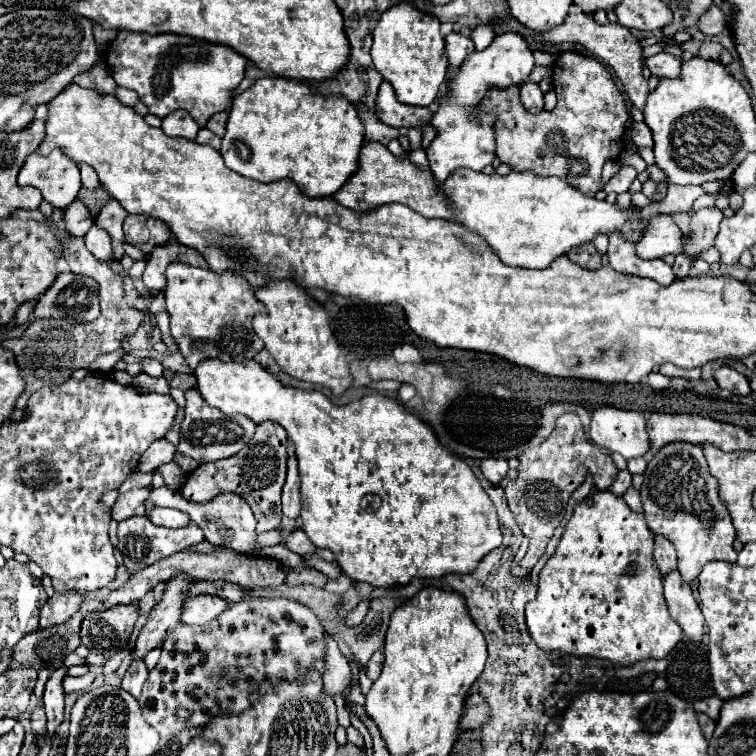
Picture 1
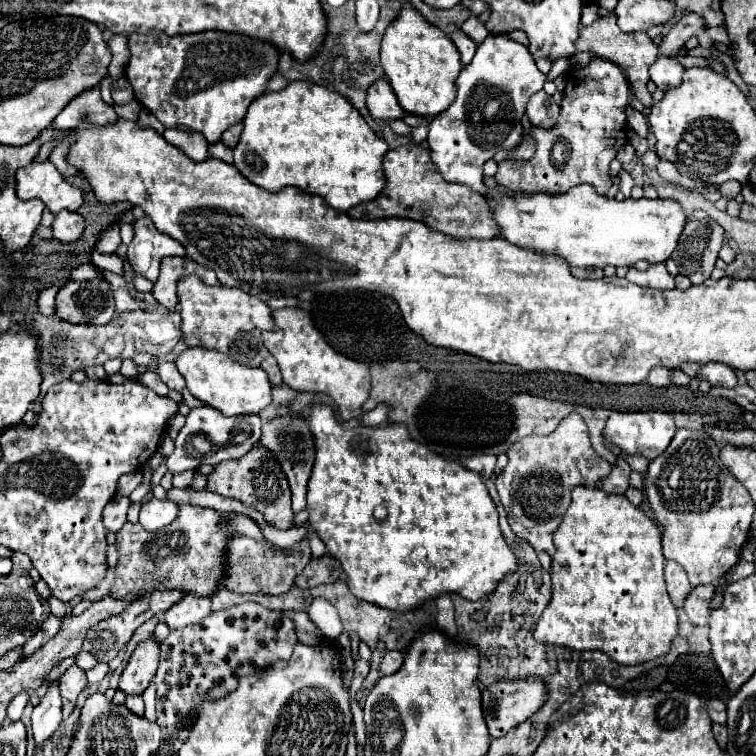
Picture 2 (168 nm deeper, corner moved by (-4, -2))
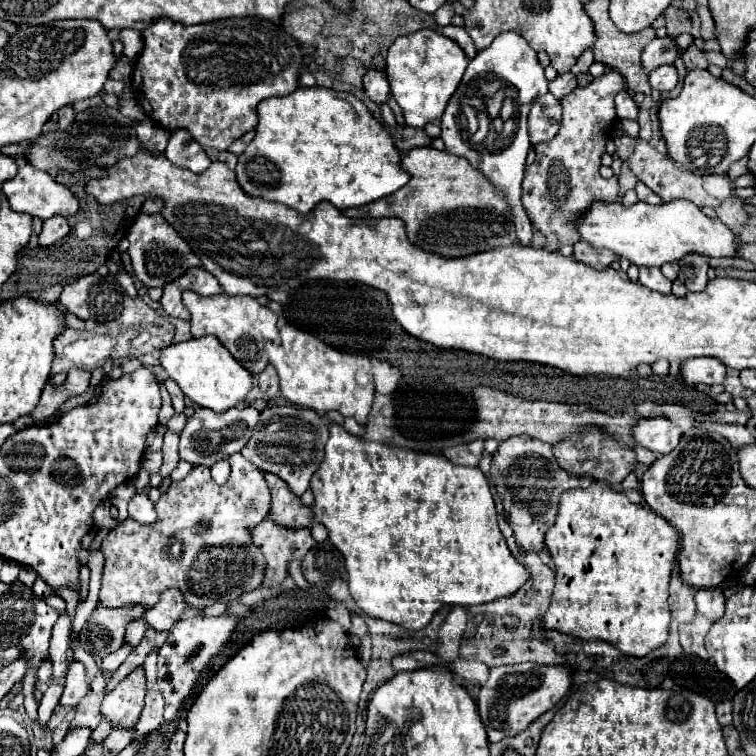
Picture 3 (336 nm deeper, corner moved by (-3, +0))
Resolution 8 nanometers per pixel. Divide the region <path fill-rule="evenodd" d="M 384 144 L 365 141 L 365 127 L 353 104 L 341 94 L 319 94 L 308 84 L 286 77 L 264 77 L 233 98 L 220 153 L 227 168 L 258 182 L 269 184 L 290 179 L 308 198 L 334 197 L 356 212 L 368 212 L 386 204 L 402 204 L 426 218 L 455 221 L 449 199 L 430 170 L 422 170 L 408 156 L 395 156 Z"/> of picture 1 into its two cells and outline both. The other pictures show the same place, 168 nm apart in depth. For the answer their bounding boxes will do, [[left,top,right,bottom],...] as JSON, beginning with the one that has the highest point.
[[220,76,365,198],[334,142,455,221]]

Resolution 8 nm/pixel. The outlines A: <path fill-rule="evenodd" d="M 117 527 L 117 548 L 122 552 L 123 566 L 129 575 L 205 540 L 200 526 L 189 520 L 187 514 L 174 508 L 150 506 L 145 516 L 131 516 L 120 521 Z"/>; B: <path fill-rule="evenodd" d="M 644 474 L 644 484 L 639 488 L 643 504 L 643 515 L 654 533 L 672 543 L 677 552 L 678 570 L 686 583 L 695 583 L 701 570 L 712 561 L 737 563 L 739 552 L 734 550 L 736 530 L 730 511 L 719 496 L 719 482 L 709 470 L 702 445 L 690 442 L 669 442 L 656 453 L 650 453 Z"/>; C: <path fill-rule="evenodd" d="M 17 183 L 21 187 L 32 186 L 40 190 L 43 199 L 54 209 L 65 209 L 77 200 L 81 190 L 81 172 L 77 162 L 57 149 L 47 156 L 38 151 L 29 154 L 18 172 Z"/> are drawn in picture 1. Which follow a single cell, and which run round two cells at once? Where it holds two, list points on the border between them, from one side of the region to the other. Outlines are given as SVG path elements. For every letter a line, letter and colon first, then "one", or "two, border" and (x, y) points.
A: two, border (145, 516), (156, 525), (170, 528), (182, 527), (191, 521)
B: one
C: one

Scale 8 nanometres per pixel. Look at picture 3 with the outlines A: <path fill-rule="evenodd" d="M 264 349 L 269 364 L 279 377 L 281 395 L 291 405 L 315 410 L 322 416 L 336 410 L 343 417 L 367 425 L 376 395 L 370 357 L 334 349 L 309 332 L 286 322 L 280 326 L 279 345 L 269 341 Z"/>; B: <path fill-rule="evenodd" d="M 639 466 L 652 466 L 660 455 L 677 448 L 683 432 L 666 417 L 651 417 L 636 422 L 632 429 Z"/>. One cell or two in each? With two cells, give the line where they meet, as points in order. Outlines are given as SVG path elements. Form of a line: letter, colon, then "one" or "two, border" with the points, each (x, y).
A: one
B: two, border (634, 444), (643, 445), (659, 455)

